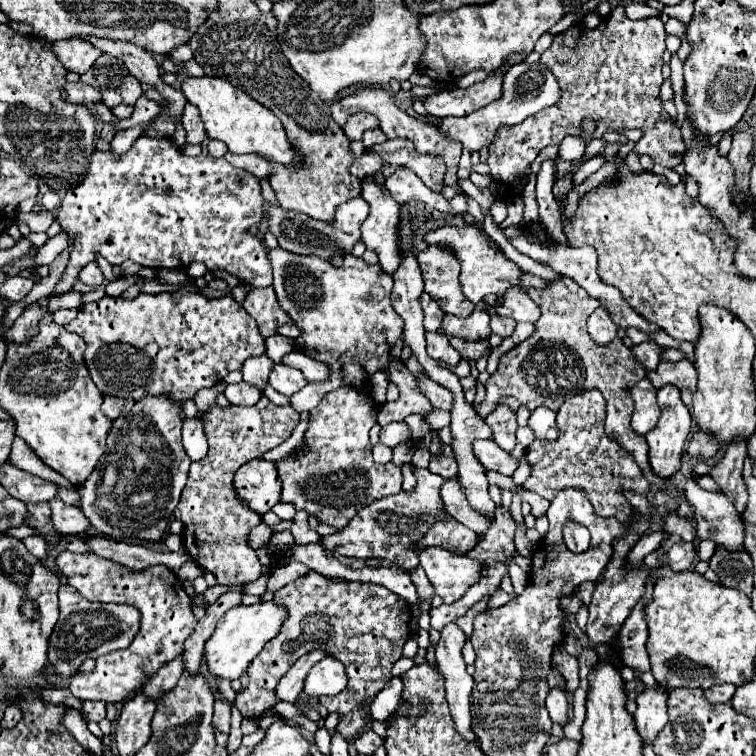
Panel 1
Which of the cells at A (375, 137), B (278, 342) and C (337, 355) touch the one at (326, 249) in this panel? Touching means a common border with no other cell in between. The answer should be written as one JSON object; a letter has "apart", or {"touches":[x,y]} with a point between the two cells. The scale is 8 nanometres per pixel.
{"A":"apart","B":"apart","C":{"touches":[302,254]}}

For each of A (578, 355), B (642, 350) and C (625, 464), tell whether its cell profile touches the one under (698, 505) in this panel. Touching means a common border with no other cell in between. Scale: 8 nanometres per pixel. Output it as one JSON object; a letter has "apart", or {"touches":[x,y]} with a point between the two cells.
{"A":{"touches":[689,505]},"B":"apart","C":"apart"}

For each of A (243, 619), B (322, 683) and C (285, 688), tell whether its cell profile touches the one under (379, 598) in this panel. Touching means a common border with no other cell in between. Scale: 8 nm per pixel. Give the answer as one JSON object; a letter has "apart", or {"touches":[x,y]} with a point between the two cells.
{"A":{"touches":[275,636]},"B":{"touches":[346,676]},"C":{"touches":[294,663]}}

